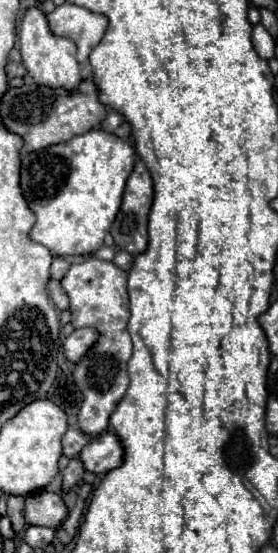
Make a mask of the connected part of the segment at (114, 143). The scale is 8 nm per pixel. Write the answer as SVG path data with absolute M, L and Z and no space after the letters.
M92 129L66 143L24 155L20 189L36 215L30 241L48 247L52 257L96 253L104 245L104 235L120 209L134 161L134 147L102 129Z

